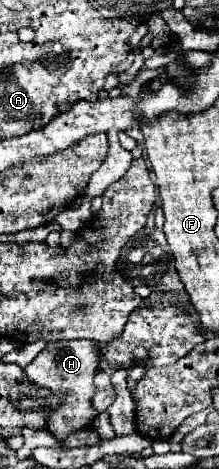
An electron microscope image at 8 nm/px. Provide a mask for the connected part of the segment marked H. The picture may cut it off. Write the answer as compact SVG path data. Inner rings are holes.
M59 340L59 342L49 342L45 346L45 350L41 350L35 360L25 368L25 374L29 376L29 380L33 380L33 384L41 386L41 388L49 388L51 392L55 392L57 396L63 398L63 404L51 414L49 418L49 432L53 432L53 436L57 440L63 440L65 436L69 436L71 432L89 428L93 424L93 420L97 418L97 412L93 412L91 406L91 396L95 392L93 386L93 376L99 364L99 352L101 346L95 340Z

